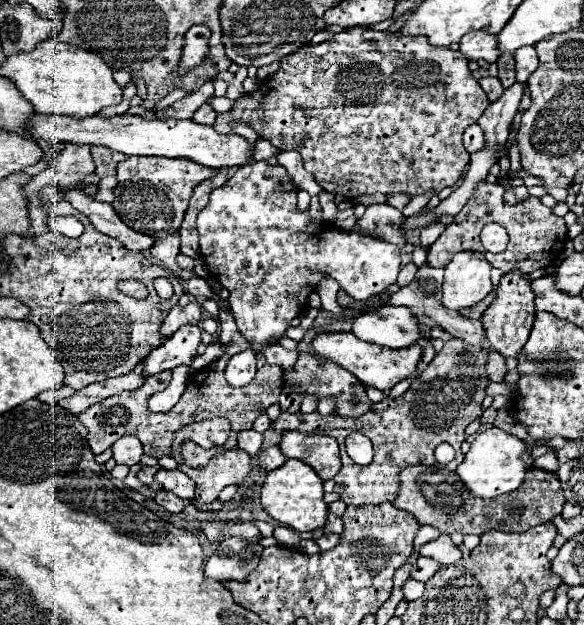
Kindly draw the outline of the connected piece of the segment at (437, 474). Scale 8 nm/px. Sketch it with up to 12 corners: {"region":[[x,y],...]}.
{"region":[[405,467],[393,501],[441,533],[527,531],[565,505],[555,473],[473,499],[457,473]]}

